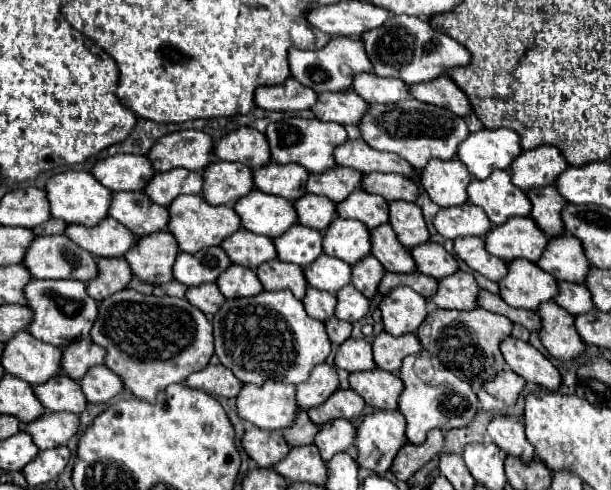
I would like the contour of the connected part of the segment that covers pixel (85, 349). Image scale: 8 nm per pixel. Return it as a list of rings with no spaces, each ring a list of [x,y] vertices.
[[[76,339],[76,341],[72,341],[72,345],[62,349],[62,359],[60,359],[62,371],[70,379],[80,381],[92,365],[102,365],[104,363],[104,353],[106,351],[100,349],[98,345],[94,345],[92,341]]]

